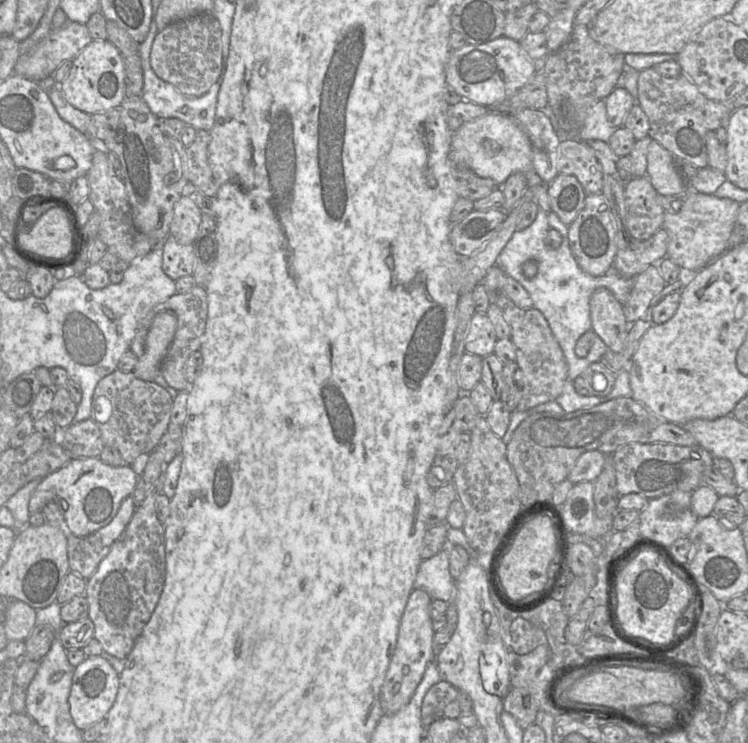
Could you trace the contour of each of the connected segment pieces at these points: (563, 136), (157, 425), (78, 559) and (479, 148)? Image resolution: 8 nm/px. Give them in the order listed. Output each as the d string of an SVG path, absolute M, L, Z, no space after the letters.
M599 100L590 108L576 138L572 138L562 129L556 128L556 130L561 140L579 139L585 142L590 140L602 140L608 142L616 128L608 120L604 100Z
M117 369L97 383L90 419L99 427L104 445L116 448L131 465L139 455L151 453L157 446L169 427L172 404L173 396L163 386Z
M127 497L120 504L118 512L111 522L94 533L78 537L69 531L66 532L70 571L85 580L89 579L101 560L108 554L113 543L122 535L135 510L134 499Z
M491 112L463 123L452 134L451 159L463 160L479 177L492 179L499 187L514 173L526 175L528 189L540 209L552 211L547 193L548 185L543 183L533 169L532 145L527 134L511 115Z

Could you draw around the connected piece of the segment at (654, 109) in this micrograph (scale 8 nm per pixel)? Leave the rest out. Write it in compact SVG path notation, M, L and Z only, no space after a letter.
M652 67L639 71L636 102L648 117L648 136L670 151L676 160L686 161L696 168L708 167L705 136L707 132L725 126L731 114L731 100L710 100L684 74L665 77Z

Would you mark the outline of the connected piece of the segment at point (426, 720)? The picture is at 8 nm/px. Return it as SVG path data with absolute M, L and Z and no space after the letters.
M446 680L434 684L425 694L421 706L421 722L424 727L442 718L457 719L461 715L458 689Z

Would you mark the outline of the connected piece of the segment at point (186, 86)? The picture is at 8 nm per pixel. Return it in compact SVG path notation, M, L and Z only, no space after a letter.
M213 13L193 15L170 23L156 35L150 64L155 74L186 96L199 97L224 74L222 30Z

